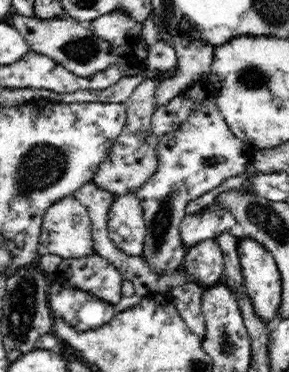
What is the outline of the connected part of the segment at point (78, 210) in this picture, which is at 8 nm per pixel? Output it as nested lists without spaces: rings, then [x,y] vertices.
[[[66,196],[52,204],[43,215],[38,246],[39,256],[59,255],[62,259],[95,255],[88,210],[74,197]]]

